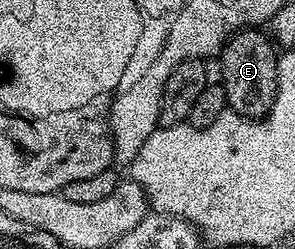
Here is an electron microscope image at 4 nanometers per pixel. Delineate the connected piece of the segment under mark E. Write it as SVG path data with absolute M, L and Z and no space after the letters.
M257 27L239 28L222 48L220 55L217 57L216 63L222 67L222 77L220 83L226 89L226 102L233 111L238 112L241 116L249 116L251 118L261 118L270 111L270 107L274 105L274 95L278 92L278 57L275 45L272 43L271 37L265 31L259 30Z

